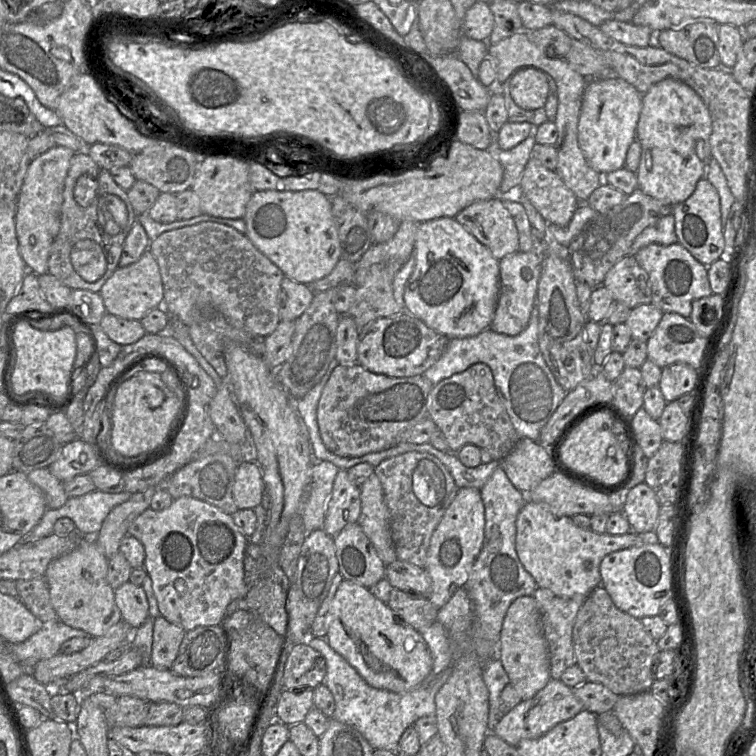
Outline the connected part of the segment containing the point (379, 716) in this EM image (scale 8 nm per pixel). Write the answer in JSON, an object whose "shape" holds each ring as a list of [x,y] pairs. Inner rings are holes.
{"shape":[[[437,621],[431,626],[416,630],[430,649],[433,657],[432,670],[418,686],[400,693],[370,686],[325,638],[314,637],[309,633],[308,638],[304,639],[304,643],[320,652],[326,660],[324,684],[330,689],[335,700],[335,712],[331,719],[356,728],[373,749],[385,749],[400,754],[399,740],[406,728],[423,716],[436,715],[435,696],[450,676],[454,661],[454,644],[443,625]]]}

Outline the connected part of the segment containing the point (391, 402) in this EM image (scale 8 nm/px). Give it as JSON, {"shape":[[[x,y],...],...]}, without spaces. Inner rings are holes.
{"shape":[[[360,364],[338,365],[331,373],[317,406],[317,423],[325,447],[340,457],[356,458],[398,445],[402,432],[429,418],[427,402],[433,386],[423,374],[397,378],[370,372]]]}

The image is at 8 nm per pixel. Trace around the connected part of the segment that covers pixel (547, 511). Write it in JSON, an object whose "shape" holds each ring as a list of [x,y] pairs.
{"shape":[[[528,501],[516,519],[516,553],[525,570],[534,578],[537,587],[551,590],[560,597],[589,595],[601,585],[600,564],[603,558],[619,550],[644,543],[659,543],[652,533],[623,535],[598,534],[574,524],[571,517],[557,516],[545,503]]]}

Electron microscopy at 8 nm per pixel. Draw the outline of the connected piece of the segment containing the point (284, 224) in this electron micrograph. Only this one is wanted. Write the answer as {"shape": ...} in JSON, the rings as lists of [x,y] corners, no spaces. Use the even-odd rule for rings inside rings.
{"shape":[[[317,190],[254,191],[243,218],[247,237],[284,274],[298,283],[310,284],[329,275],[341,258],[338,230],[331,211],[331,198]]]}

